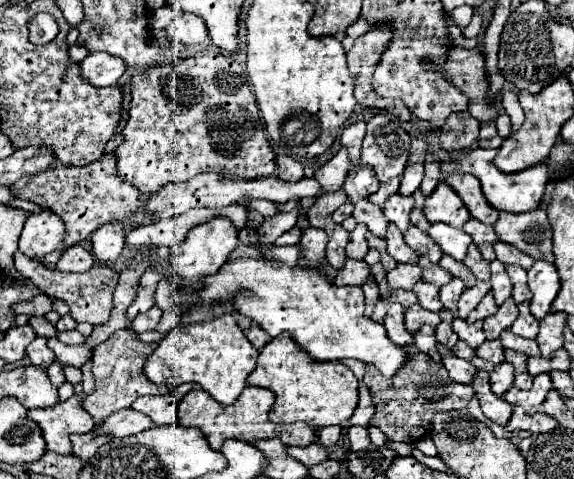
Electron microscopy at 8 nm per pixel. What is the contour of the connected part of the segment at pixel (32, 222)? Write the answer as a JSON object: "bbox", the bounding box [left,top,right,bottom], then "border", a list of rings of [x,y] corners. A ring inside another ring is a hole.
{"bbox":[20,211,64,261],"border":[[[52,211],[30,213],[20,235],[20,251],[40,261],[46,253],[64,251],[64,235],[64,221]]]}

